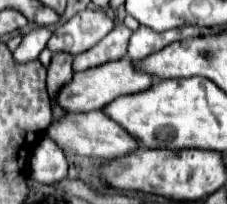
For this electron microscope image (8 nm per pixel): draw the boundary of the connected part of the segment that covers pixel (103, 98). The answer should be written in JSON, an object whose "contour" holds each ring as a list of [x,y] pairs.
{"contour":[[[118,59],[118,61],[104,63],[96,69],[88,69],[84,73],[74,73],[72,85],[68,85],[68,89],[64,89],[64,93],[60,93],[60,105],[64,105],[64,109],[72,109],[72,113],[74,111],[84,113],[84,111],[96,111],[96,109],[102,111],[114,99],[118,99],[122,95],[142,93],[142,91],[150,89],[152,85],[154,85],[152,75],[138,71],[130,59]]]}

